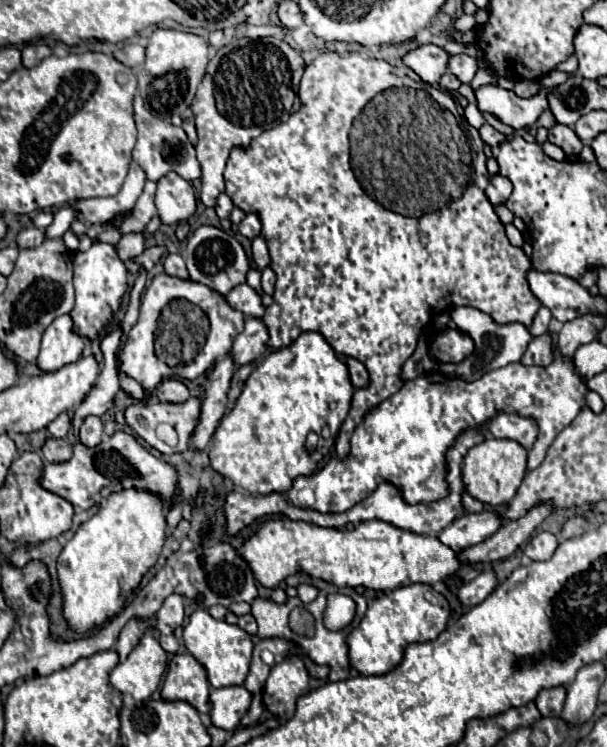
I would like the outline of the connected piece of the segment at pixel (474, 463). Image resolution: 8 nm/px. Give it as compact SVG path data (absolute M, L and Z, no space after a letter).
M488 437L486 441L470 449L462 463L462 481L466 493L492 507L510 503L524 475L526 475L526 449L522 445L516 445L516 441L500 441Z

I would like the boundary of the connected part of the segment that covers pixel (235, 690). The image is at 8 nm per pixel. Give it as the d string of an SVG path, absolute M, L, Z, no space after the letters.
M224 687L224 689L212 689L210 691L210 719L212 725L234 731L240 725L240 719L248 711L250 705L250 693L244 687Z

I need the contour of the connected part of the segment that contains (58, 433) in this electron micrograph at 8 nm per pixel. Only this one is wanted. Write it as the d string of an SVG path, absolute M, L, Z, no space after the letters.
M62 413L46 429L48 429L50 437L66 437L66 433L70 431L70 417L66 413Z

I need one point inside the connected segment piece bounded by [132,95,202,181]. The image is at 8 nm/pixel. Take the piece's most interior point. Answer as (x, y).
(162, 147)

